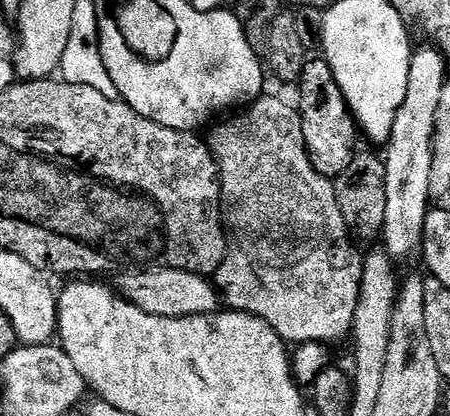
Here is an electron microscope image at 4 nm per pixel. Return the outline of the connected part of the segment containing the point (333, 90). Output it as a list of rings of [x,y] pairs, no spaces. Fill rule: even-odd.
[[[306,60],[299,88],[301,88],[301,105],[299,104],[301,126],[311,167],[315,167],[319,175],[335,179],[343,175],[343,171],[347,171],[351,159],[359,151],[357,145],[359,126],[353,112],[349,110],[343,91],[339,91],[339,83],[335,83],[331,67],[325,60]]]

